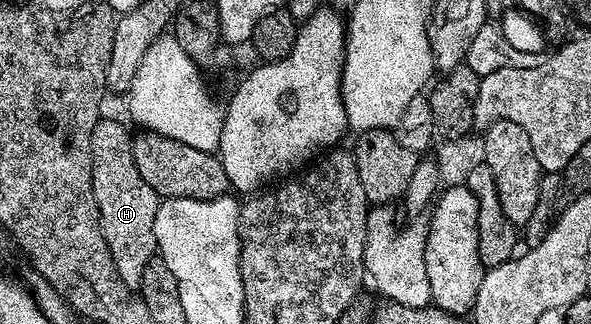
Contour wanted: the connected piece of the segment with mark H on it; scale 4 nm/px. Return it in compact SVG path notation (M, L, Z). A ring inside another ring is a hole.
M104 116L93 127L91 136L91 158L93 159L93 195L99 208L99 222L105 235L105 243L109 247L109 255L113 255L113 267L117 267L117 275L121 275L121 283L125 287L138 290L141 275L145 275L145 263L156 256L155 220L161 204L158 193L141 179L141 171L137 171L137 163L133 159L131 143L133 137L119 121Z

